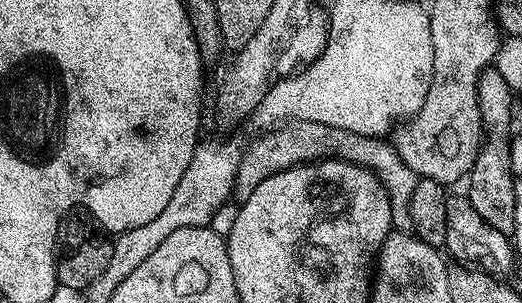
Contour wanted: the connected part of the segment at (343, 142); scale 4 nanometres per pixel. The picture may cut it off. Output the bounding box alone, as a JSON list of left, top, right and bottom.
[233,120,420,216]

